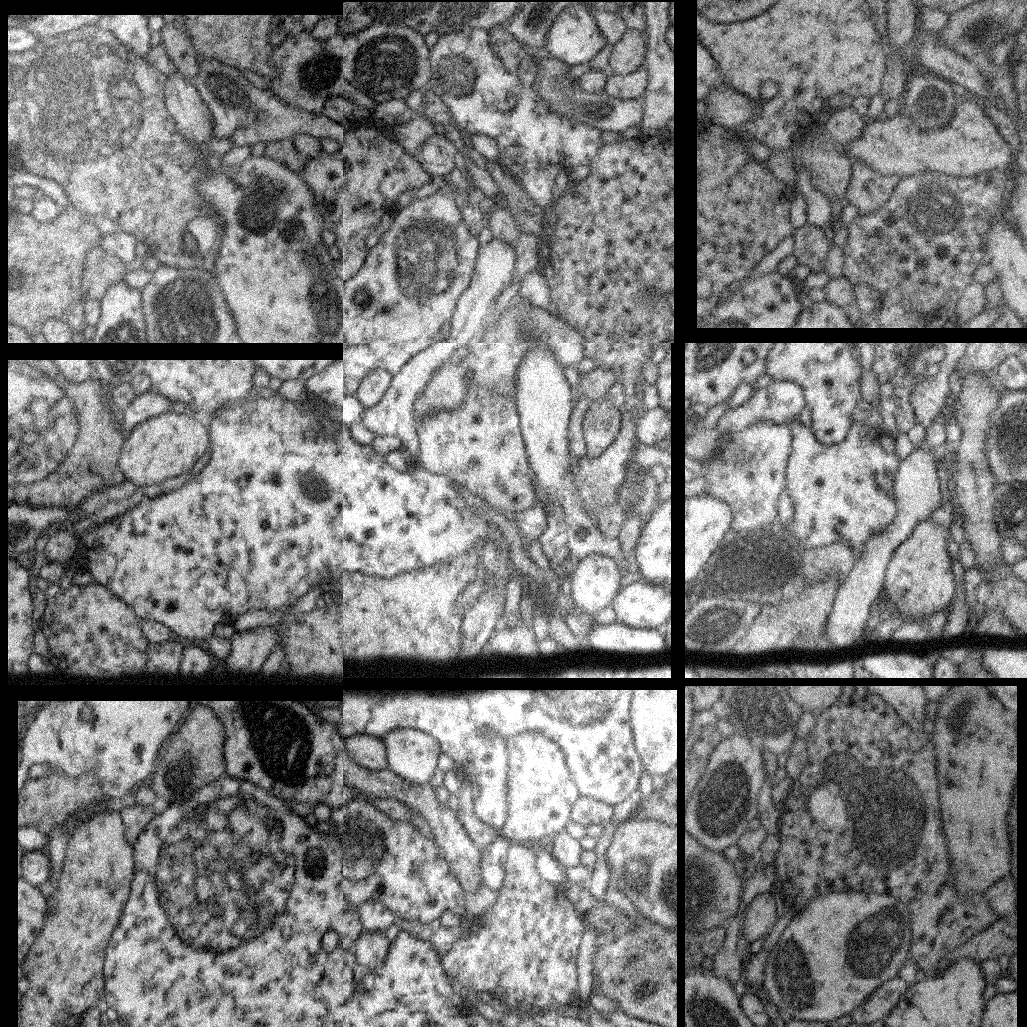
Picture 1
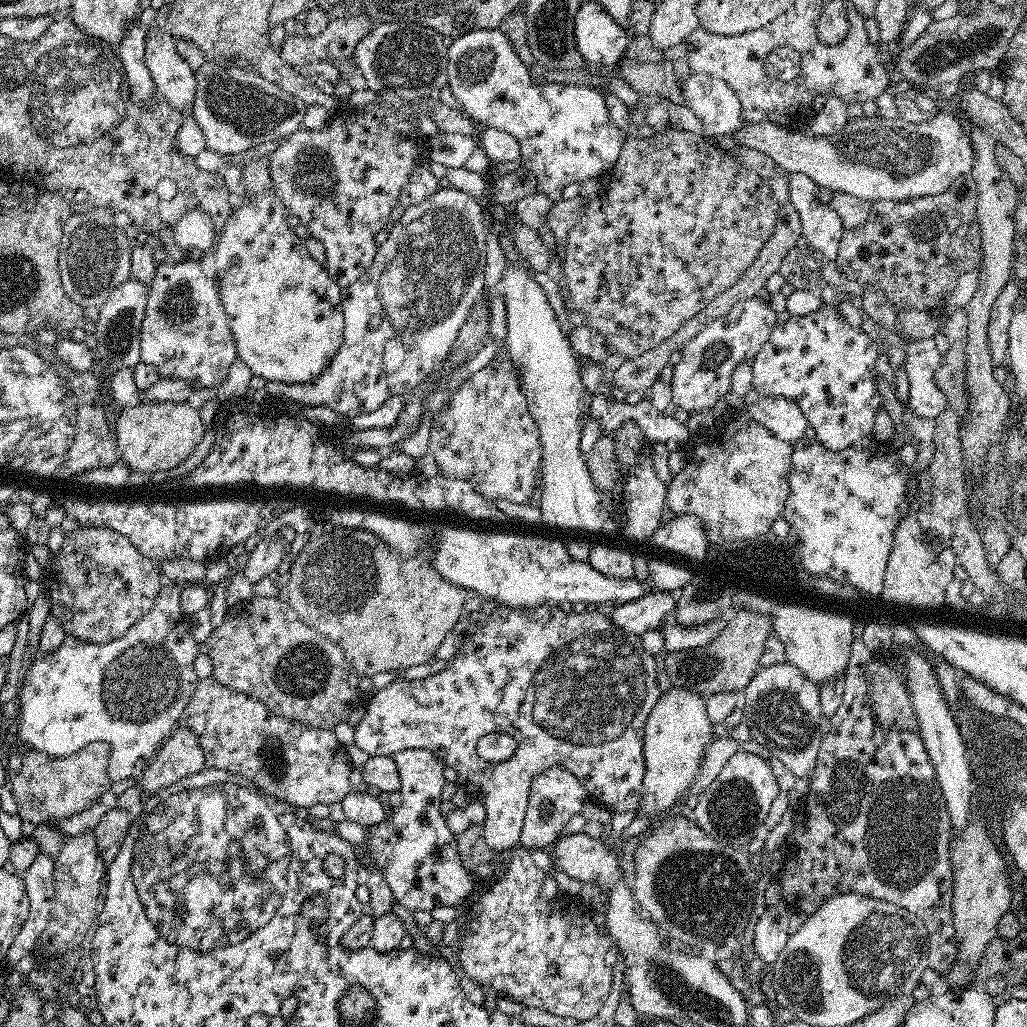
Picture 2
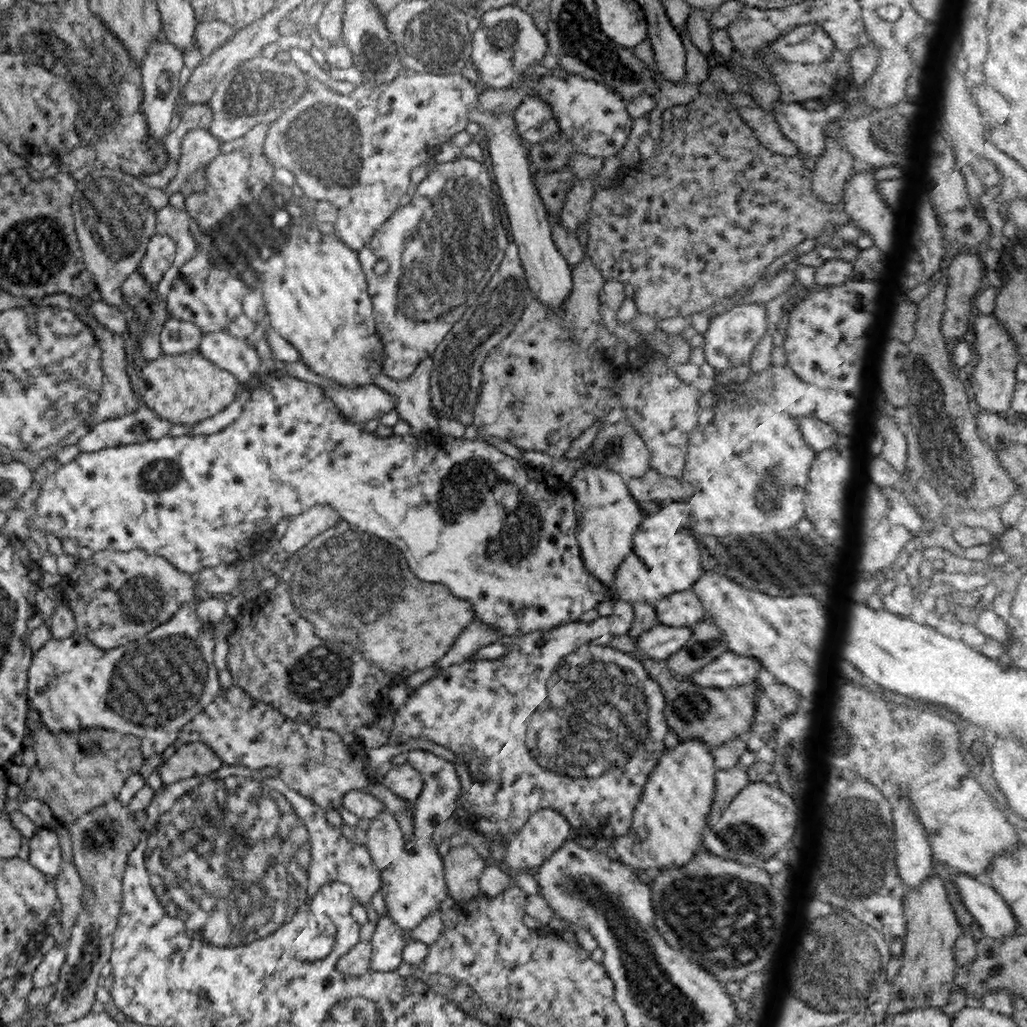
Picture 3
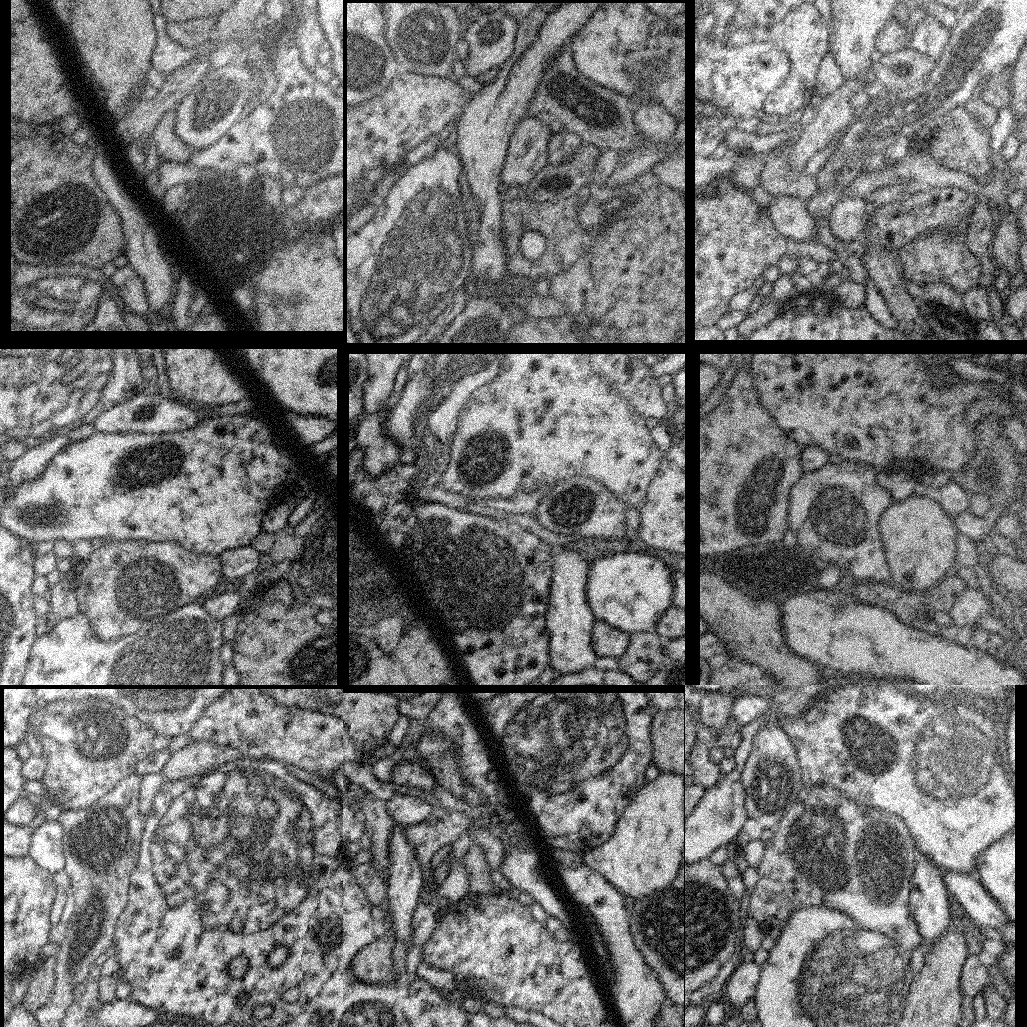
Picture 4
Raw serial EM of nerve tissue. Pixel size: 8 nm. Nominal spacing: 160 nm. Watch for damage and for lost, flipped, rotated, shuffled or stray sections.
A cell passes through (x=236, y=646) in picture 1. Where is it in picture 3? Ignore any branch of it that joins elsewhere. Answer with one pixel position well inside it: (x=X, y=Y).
(x=300, y=531)

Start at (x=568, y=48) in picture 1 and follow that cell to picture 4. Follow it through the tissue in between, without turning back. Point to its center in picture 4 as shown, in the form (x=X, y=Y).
(x=700, y=79)

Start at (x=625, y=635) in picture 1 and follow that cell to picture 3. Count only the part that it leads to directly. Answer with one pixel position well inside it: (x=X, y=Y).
(x=499, y=535)

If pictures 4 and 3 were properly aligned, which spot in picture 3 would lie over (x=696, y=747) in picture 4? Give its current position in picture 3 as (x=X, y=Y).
(x=733, y=742)

